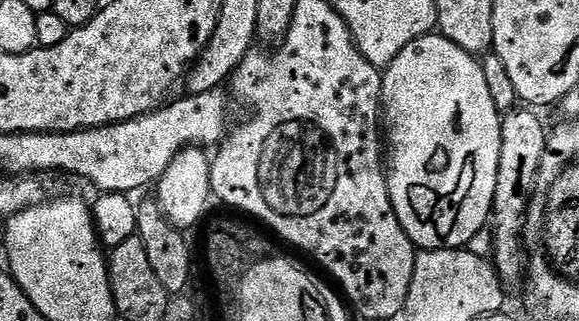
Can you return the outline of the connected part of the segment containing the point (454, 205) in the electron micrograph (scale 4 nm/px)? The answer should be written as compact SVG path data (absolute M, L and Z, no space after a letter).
M430 33L419 37L415 41L411 41L411 45L407 45L403 49L403 53L399 53L399 57L395 57L395 61L391 61L388 67L384 68L381 76L381 109L383 112L383 127L387 132L387 178L389 180L389 192L391 193L391 205L395 209L395 213L399 217L399 225L403 225L403 229L407 233L407 237L411 237L413 246L421 251L456 251L465 249L470 246L469 242L480 233L486 230L487 224L490 222L493 214L493 198L495 197L495 185L499 177L499 153L501 152L501 120L502 112L497 110L495 101L491 101L491 93L487 90L487 81L483 77L483 69L480 62L474 56L468 55L463 49L459 49L459 45L455 45L451 41L447 41L439 33Z

